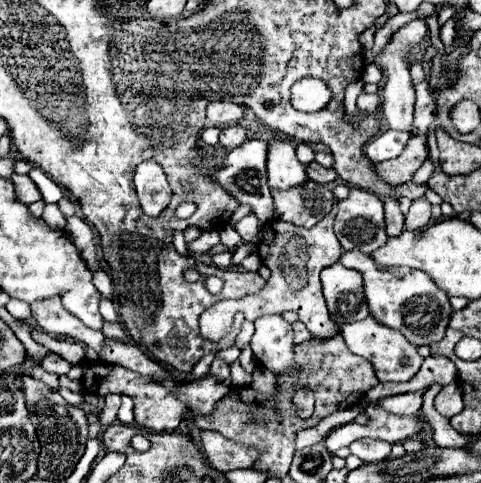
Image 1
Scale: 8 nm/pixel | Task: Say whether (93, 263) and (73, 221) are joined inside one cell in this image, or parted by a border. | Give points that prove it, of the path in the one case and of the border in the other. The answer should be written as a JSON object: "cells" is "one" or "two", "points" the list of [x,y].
{"cells":"one","points":[[86,242]]}

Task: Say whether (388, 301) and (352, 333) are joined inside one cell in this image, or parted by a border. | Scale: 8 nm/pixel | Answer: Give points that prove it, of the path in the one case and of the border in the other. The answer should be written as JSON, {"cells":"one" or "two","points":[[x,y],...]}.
{"cells":"two","points":[[370,315],[380,324],[401,332],[408,342],[415,344],[417,347]]}

